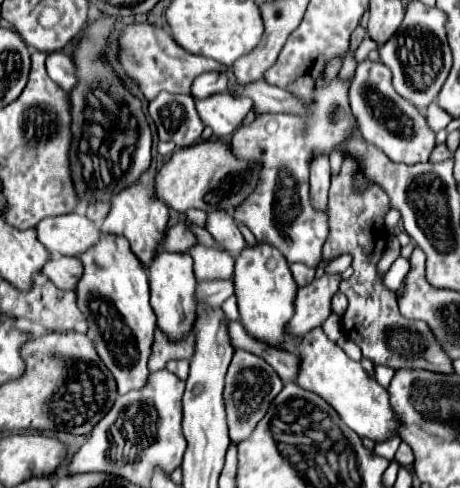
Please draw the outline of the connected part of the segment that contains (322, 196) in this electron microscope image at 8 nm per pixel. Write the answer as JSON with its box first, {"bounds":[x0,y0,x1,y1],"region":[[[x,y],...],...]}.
{"bounds":[310,155,330,211],"region":[[[314,155],[310,161],[310,195],[312,205],[320,211],[326,209],[330,189],[330,163],[326,155]]]}

